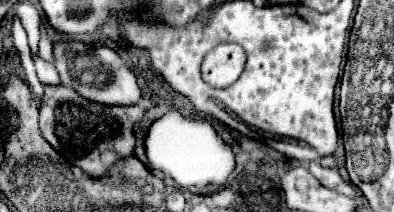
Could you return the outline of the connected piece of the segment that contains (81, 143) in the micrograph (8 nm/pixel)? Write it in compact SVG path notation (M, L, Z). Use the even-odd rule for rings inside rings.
M46 86L46 100L40 108L40 134L56 152L60 152L60 156L64 156L70 164L80 166L88 178L104 178L110 166L134 156L134 126L142 118L144 110L140 106L104 106L76 96L76 92L68 86Z

